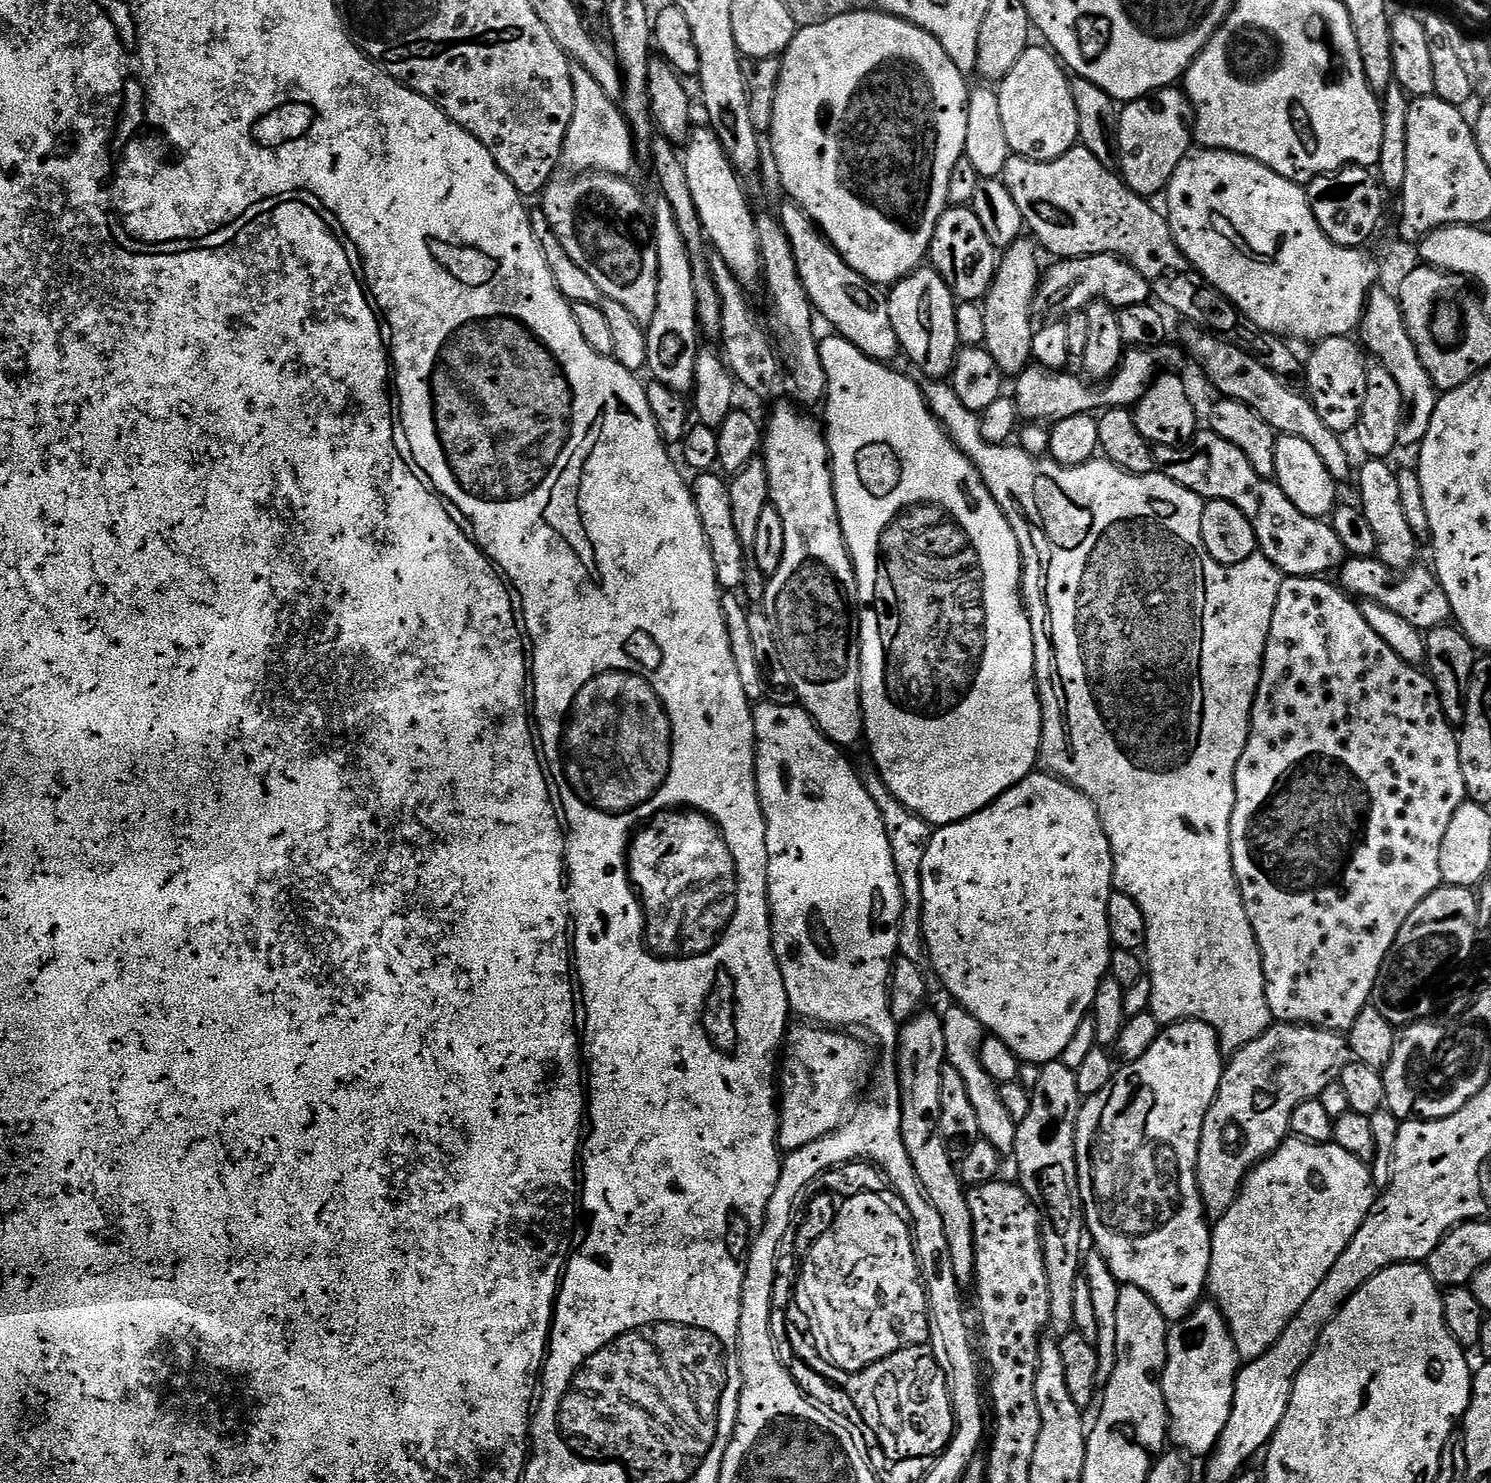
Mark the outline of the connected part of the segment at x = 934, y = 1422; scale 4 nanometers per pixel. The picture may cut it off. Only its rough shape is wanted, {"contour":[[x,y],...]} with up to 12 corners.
{"contour":[[922,1344],[847,1379],[894,1457],[943,1453],[954,1400]]}

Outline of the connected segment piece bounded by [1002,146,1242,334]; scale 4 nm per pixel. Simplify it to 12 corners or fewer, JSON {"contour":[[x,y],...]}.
{"contour":[[1090,150],[1012,154],[1002,179],[1052,258],[1120,256],[1213,334],[1236,307],[1167,215]]}

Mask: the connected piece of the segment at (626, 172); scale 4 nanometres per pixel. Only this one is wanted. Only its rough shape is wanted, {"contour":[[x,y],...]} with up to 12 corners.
{"contour":[[572,64],[563,167],[631,177],[638,148],[621,107]]}

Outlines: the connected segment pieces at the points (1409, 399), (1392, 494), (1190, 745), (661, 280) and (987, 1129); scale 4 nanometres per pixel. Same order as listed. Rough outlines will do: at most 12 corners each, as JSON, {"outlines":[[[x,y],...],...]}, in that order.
{"outlines":[[[1393,293],[1366,301],[1363,347],[1402,390],[1400,444],[1430,430],[1438,390]],[[1380,458],[1358,468],[1376,556],[1395,572],[1417,563],[1398,472]],[[928,409],[1020,543],[1043,771],[1150,1011],[1274,1023],[1234,874],[1282,573],[1205,501]],[[670,202],[652,205],[658,298],[647,371],[686,394],[700,351],[689,251]],[[953,1006],[942,1014],[947,1067],[962,1074],[981,1137],[1016,1151],[1016,1123],[980,1061],[986,1029]]]}

